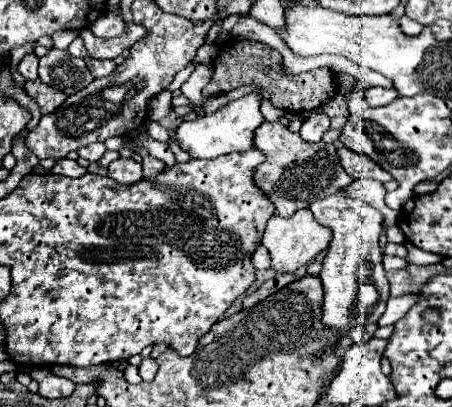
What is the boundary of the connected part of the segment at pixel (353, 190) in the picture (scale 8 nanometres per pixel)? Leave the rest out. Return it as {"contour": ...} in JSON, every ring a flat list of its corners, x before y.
{"contour":[[353,180,349,184,349,188,345,188,349,192,349,196,355,196,355,198,363,198,367,204,371,204,373,208,377,208,383,216,391,216,393,210,389,210,383,202,387,190,381,182,377,180]]}

